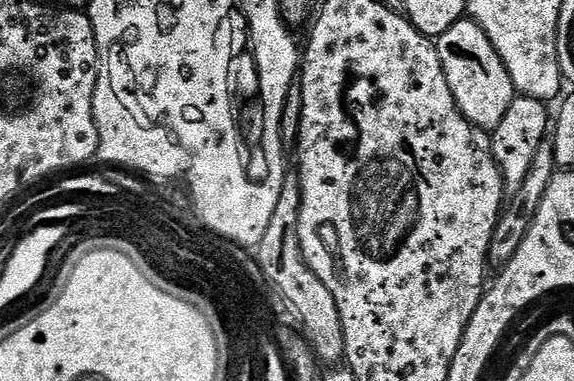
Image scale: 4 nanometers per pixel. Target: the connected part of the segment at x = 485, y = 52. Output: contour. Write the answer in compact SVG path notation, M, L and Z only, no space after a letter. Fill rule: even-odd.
M465 16L446 28L446 32L435 39L434 45L446 84L450 84L450 92L454 92L454 100L462 116L478 128L489 132L495 130L498 124L502 124L502 116L506 116L506 108L510 108L517 93L510 80L510 72L506 72L506 64L502 64L502 56L498 56L494 44L490 44L490 36Z

